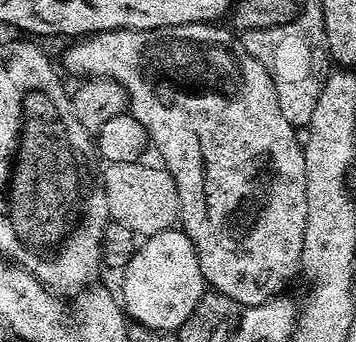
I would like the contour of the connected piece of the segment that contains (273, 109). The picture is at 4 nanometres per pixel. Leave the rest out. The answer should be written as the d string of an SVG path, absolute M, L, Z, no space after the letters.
M215 23L199 25L172 25L162 29L112 29L102 33L91 33L88 37L74 40L73 45L65 53L66 74L74 73L77 79L91 77L109 77L123 87L128 108L133 117L143 123L152 148L162 157L164 168L175 179L175 187L179 191L180 228L191 239L195 247L195 255L199 259L199 267L205 276L206 286L210 290L235 299L243 307L261 305L272 301L285 289L285 284L298 276L301 268L300 253L303 251L303 231L306 222L306 172L304 171L304 151L299 140L298 130L287 119L283 119L283 111L279 111L279 101L275 95L273 80L266 71L265 65L255 59L241 46L240 40L228 28L221 28Z

